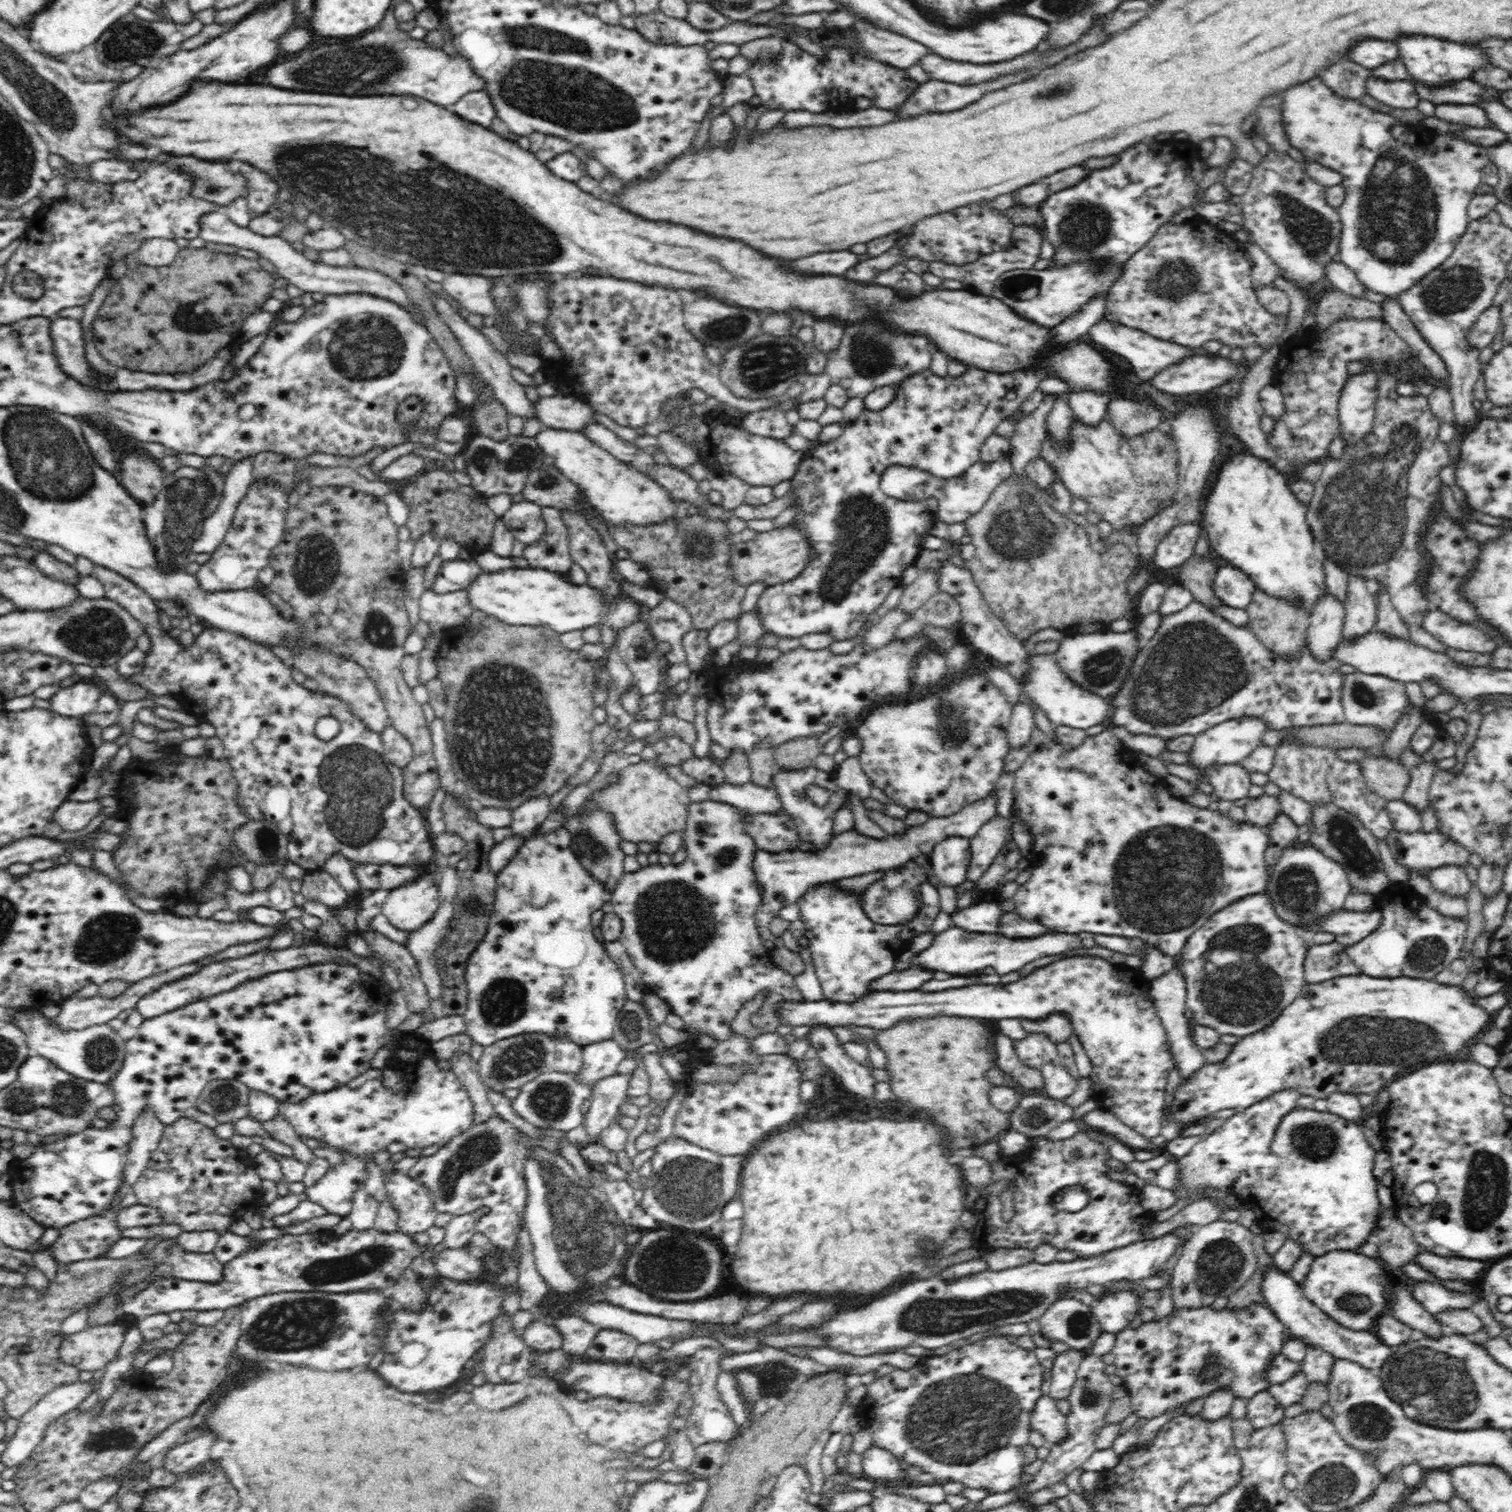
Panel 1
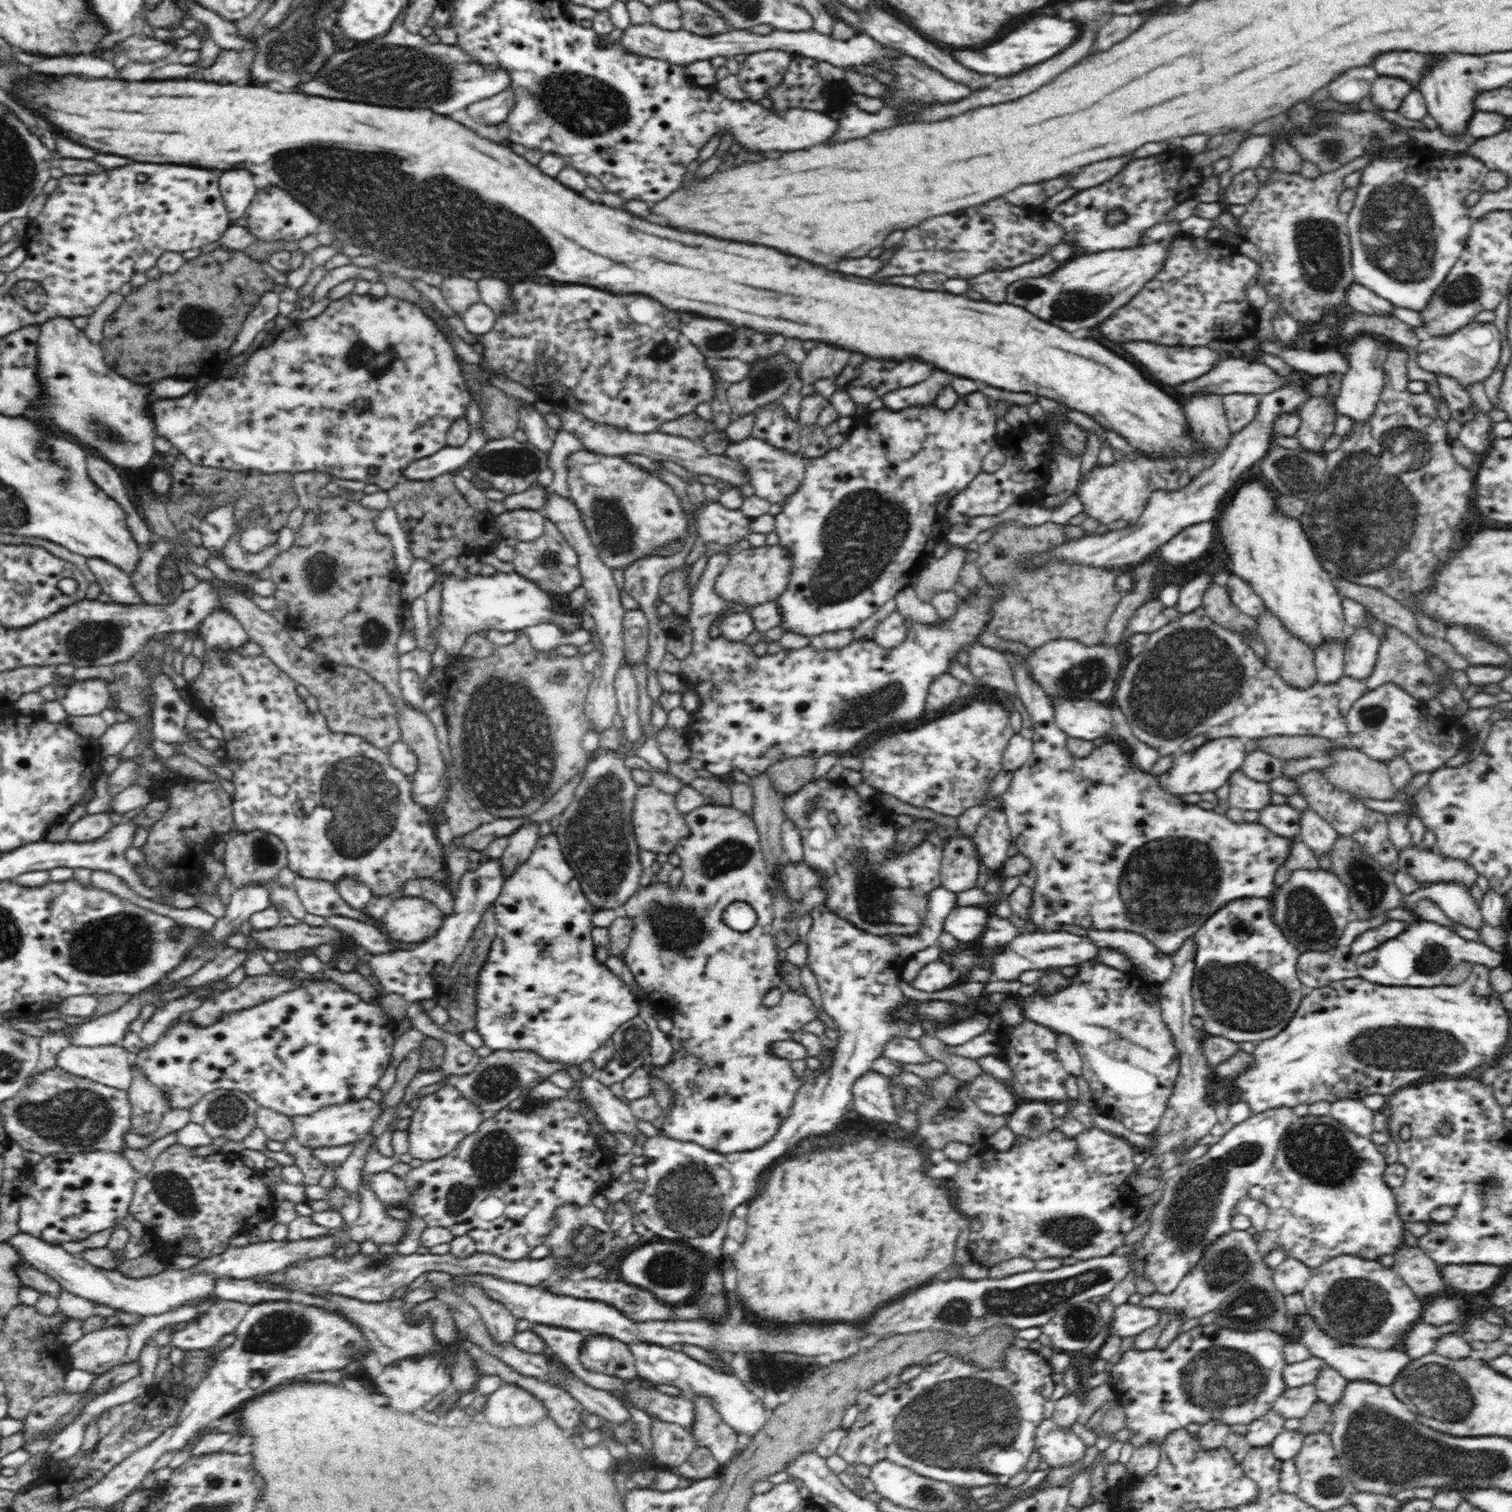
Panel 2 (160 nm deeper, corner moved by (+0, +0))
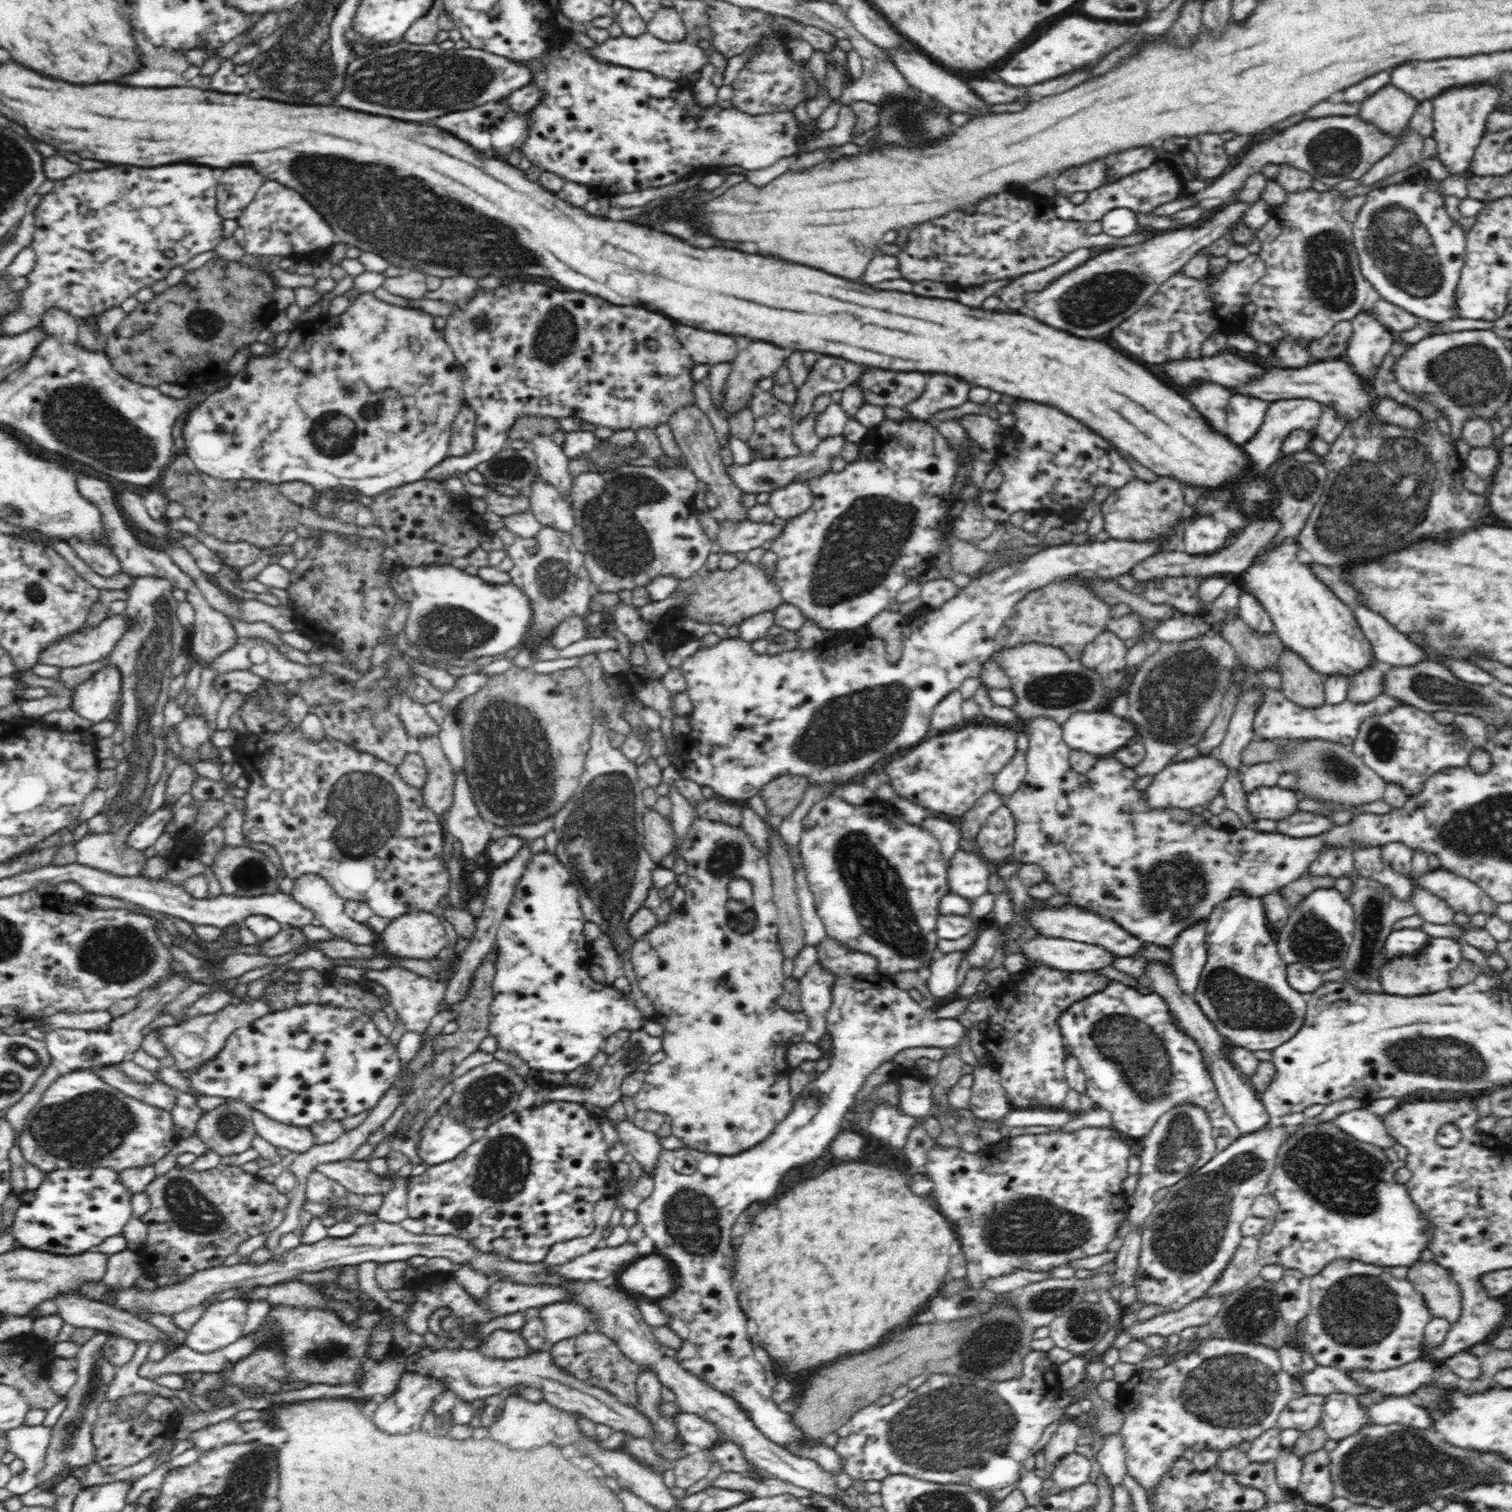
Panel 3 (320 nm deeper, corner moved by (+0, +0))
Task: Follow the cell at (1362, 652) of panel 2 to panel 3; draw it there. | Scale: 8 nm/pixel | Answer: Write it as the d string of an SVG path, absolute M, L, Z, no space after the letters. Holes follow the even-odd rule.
M1377 659L1370 662L1370 666L1362 673L1350 677L1348 684L1347 699L1354 704L1366 704L1374 700L1380 694L1386 695L1384 691L1384 678L1389 672L1390 665Z

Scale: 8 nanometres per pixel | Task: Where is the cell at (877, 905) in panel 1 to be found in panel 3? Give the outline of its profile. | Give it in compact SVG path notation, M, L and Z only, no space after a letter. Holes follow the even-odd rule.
M833 793L814 803L814 806L808 810L806 818L802 820L802 826L803 831L799 840L799 853L803 860L803 869L806 871L808 887L810 887L810 891L814 894L816 913L822 919L825 933L830 939L840 941L850 951L866 953L866 955L874 957L877 961L877 971L886 975L898 974L898 972L906 972L906 970L918 971L936 959L942 958L943 954L937 948L939 937L937 936L935 927L937 919L940 916L940 900L950 894L950 889L947 882L946 861L940 851L940 843L938 843L938 839L929 830L922 828L920 825L914 826L908 824L900 817L896 818L896 815L894 815L894 820L888 818L888 816L882 818L878 814L872 814L872 806L854 806L836 798Z

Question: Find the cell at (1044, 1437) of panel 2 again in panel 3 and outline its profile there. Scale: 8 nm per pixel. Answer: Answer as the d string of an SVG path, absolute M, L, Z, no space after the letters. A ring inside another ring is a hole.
M1070 1452L1064 1458L1060 1458L1052 1470L1051 1478L1054 1480L1054 1488L1050 1488L1043 1498L1046 1499L1051 1495L1069 1492L1078 1489L1082 1484L1090 1480L1092 1465L1089 1459L1079 1453Z

